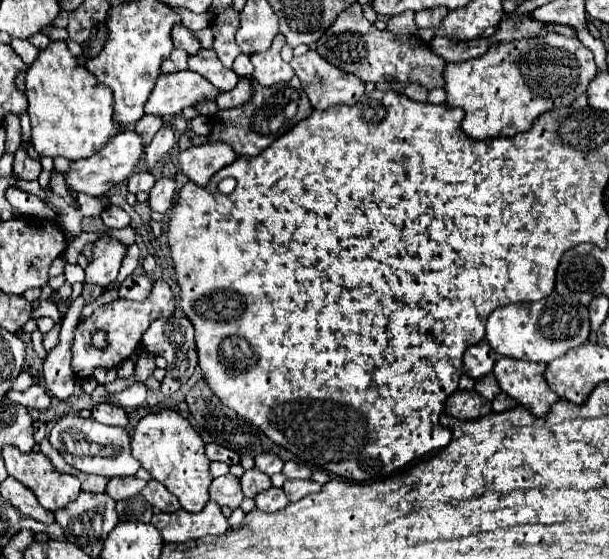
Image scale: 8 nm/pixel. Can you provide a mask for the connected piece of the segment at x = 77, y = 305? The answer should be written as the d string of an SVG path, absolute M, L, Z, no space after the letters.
M78 296L68 308L66 318L62 320L62 330L58 336L58 346L50 350L42 362L42 374L46 388L58 398L66 400L74 392L74 372L70 368L70 346L74 340L74 330L80 320L80 312L84 308L84 298Z

